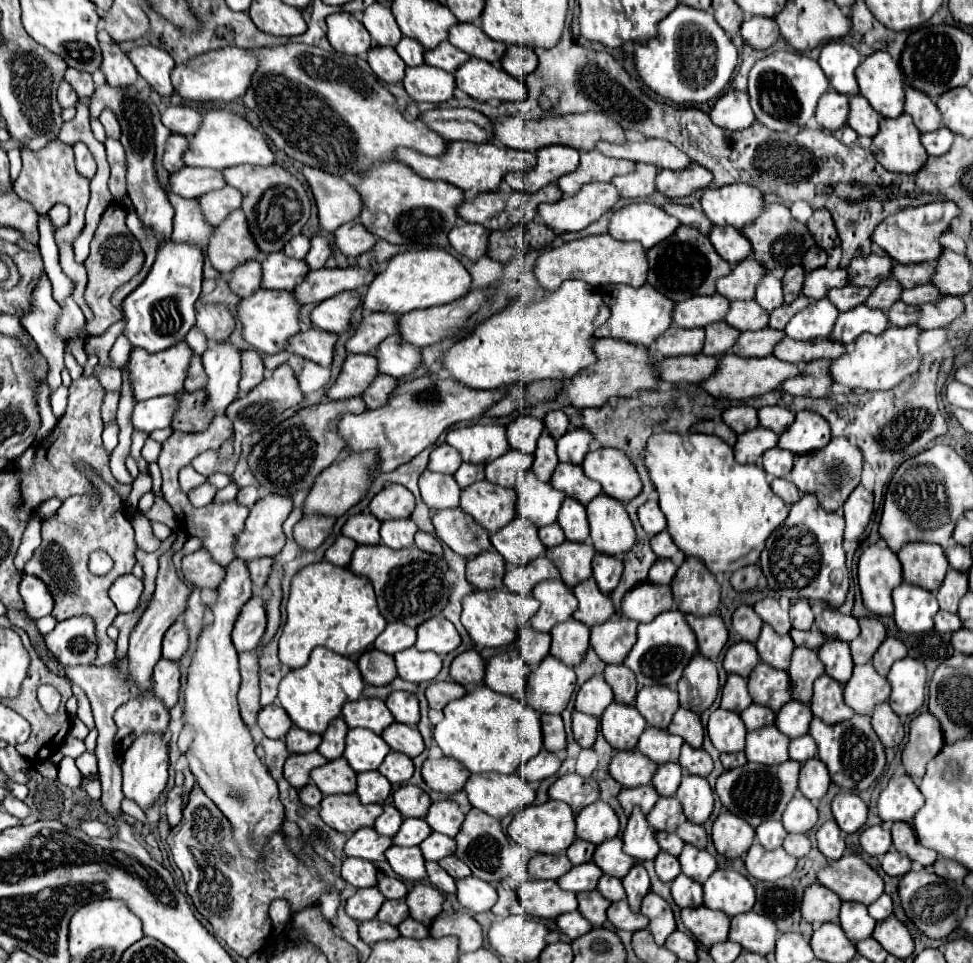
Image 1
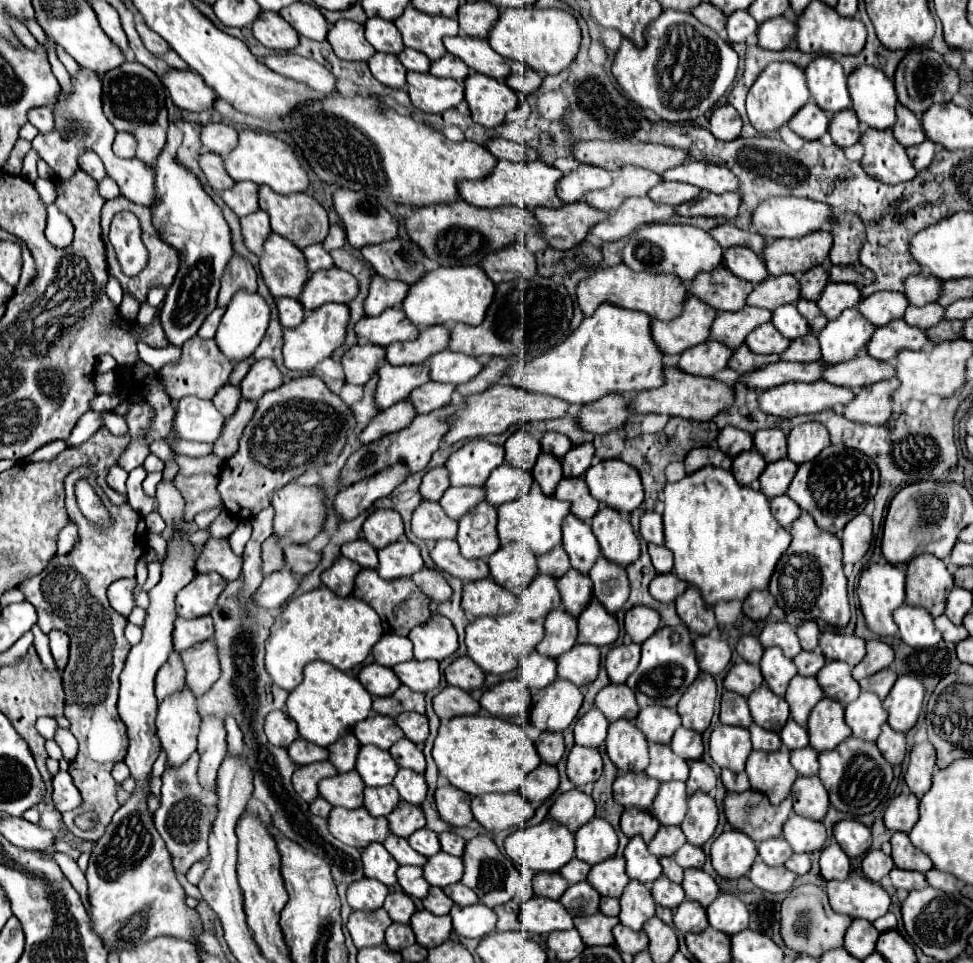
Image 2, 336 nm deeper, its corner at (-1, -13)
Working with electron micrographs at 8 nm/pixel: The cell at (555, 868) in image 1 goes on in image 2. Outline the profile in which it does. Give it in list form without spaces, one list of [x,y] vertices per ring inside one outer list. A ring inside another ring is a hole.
[[[540,872],[534,876],[532,884],[536,896],[546,896],[552,900],[558,900],[568,888],[568,882],[558,872]]]

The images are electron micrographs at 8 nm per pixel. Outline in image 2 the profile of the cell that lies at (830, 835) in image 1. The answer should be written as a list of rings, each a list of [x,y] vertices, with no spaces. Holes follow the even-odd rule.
[[[838,842],[826,846],[820,854],[820,872],[824,880],[844,880],[850,872],[850,860]]]

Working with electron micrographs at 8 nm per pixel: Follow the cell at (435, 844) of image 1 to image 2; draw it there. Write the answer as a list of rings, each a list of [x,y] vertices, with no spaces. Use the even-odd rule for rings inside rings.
[[[446,852],[434,854],[432,858],[428,858],[424,866],[424,878],[430,882],[430,886],[438,886],[438,888],[460,882],[462,874],[464,874],[462,858],[450,856]]]

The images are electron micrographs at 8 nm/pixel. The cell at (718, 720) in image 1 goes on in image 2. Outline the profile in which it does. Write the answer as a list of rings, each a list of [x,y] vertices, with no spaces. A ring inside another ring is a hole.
[[[718,724],[710,734],[708,750],[710,750],[712,760],[720,768],[728,768],[732,772],[742,772],[746,758],[752,752],[750,732],[740,726]]]

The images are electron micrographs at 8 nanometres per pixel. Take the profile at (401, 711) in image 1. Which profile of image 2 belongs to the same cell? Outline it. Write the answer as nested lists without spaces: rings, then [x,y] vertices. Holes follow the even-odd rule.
[[[402,712],[398,718],[396,718],[396,724],[402,728],[404,736],[408,740],[412,740],[414,744],[422,746],[426,736],[428,736],[428,720],[424,714],[418,714],[418,712]]]

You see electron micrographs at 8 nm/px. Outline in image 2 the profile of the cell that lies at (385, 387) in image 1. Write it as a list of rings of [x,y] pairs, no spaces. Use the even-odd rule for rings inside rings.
[[[426,382],[412,390],[408,396],[408,402],[416,408],[418,414],[430,414],[432,410],[438,410],[452,400],[454,386],[452,384],[440,384],[440,382]]]

